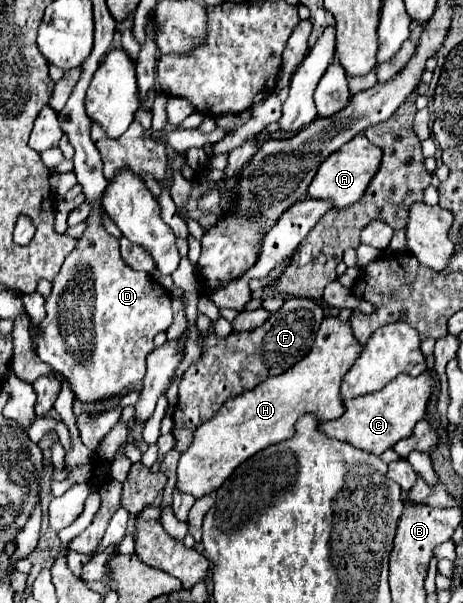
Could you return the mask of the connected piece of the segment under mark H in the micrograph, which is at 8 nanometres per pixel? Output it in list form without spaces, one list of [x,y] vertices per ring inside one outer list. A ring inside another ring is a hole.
[[[327,316],[321,322],[311,352],[291,366],[285,374],[267,378],[253,390],[231,398],[221,410],[207,422],[203,422],[195,434],[187,452],[181,454],[177,466],[177,490],[195,498],[207,496],[217,490],[229,474],[247,458],[259,450],[279,444],[295,434],[295,422],[301,414],[313,412],[319,420],[333,420],[345,412],[341,398],[341,378],[361,356],[363,346],[351,332],[351,322],[343,322],[337,316]]]

